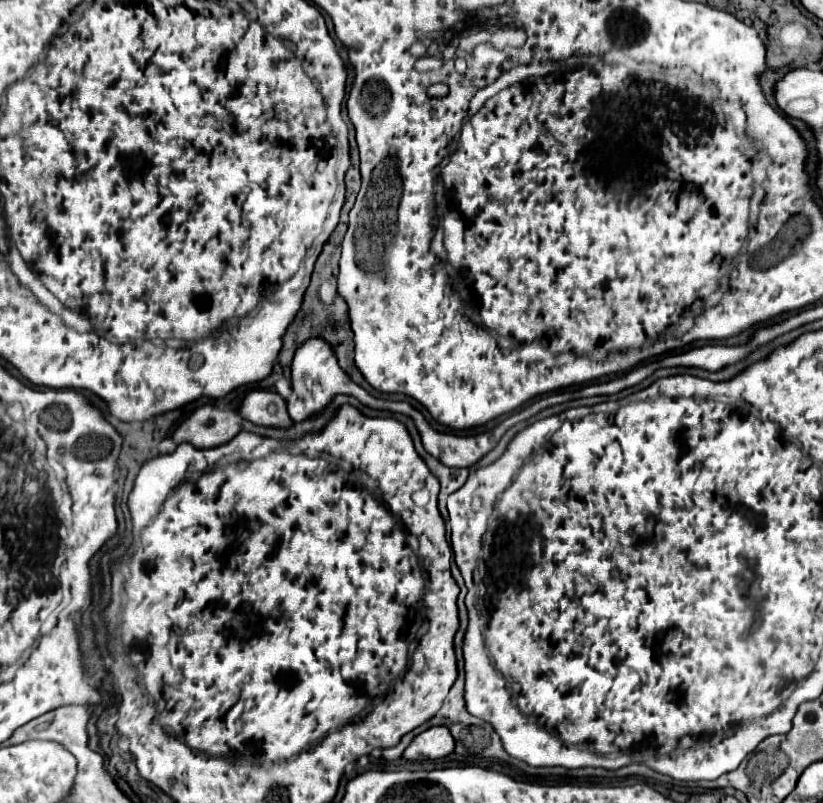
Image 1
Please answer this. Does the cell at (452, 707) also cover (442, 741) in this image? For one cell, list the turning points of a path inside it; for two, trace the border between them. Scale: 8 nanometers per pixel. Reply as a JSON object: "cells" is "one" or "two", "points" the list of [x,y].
{"cells":"two","points":[[402,758],[405,749],[407,749],[411,741],[419,733],[431,727],[441,725],[448,727],[451,735],[455,738],[456,747],[454,752]]}

